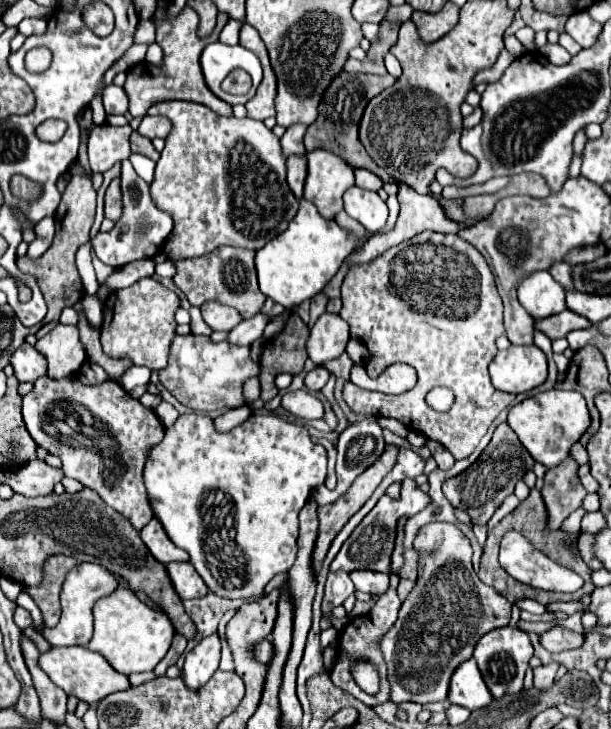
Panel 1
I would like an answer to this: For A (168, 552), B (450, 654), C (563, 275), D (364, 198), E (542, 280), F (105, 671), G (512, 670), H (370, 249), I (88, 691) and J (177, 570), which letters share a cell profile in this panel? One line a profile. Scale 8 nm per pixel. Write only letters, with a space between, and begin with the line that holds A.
A
B
C
D
E
F I
G
H
J

